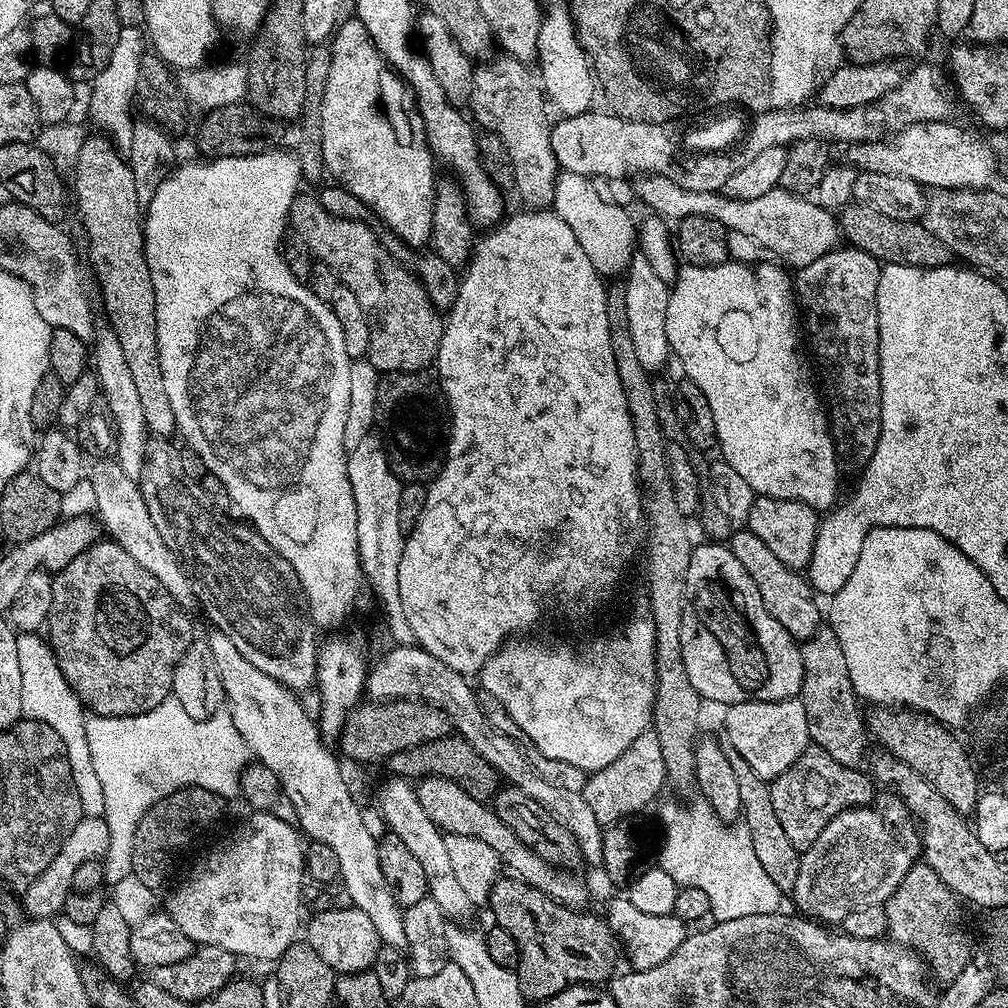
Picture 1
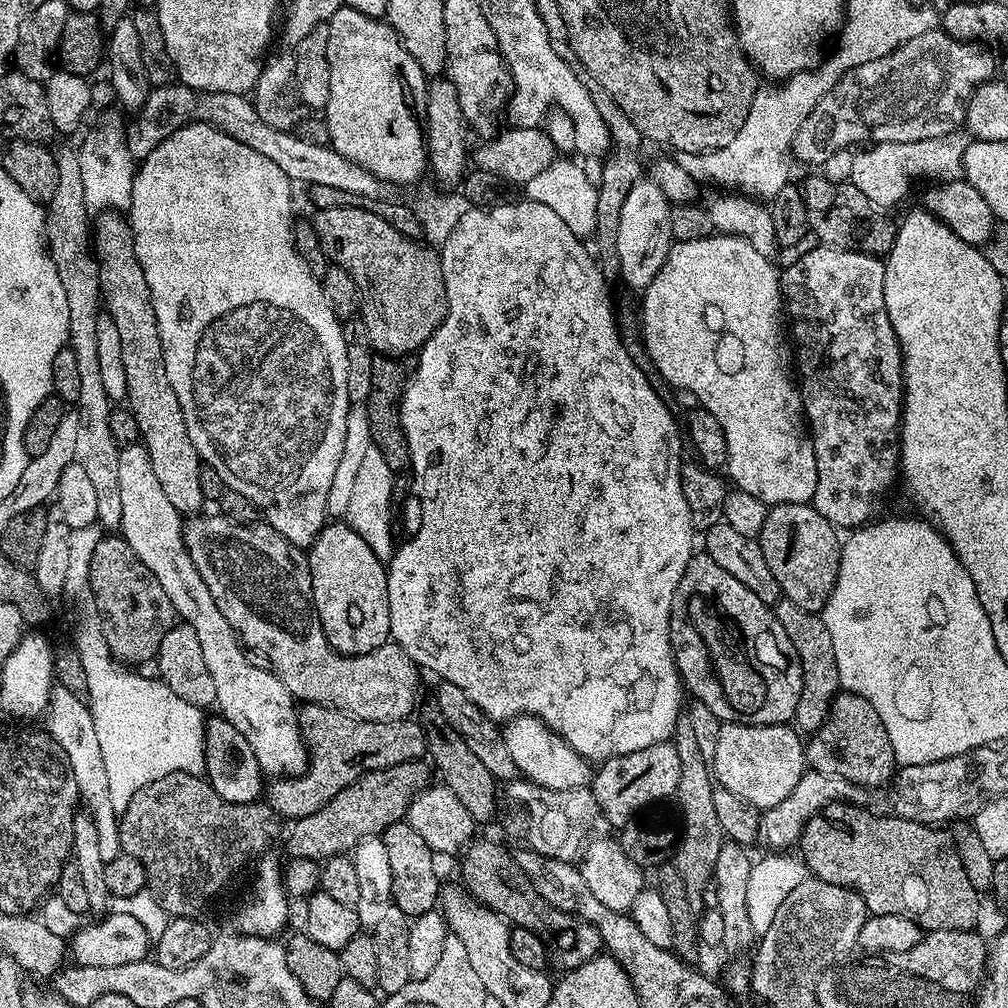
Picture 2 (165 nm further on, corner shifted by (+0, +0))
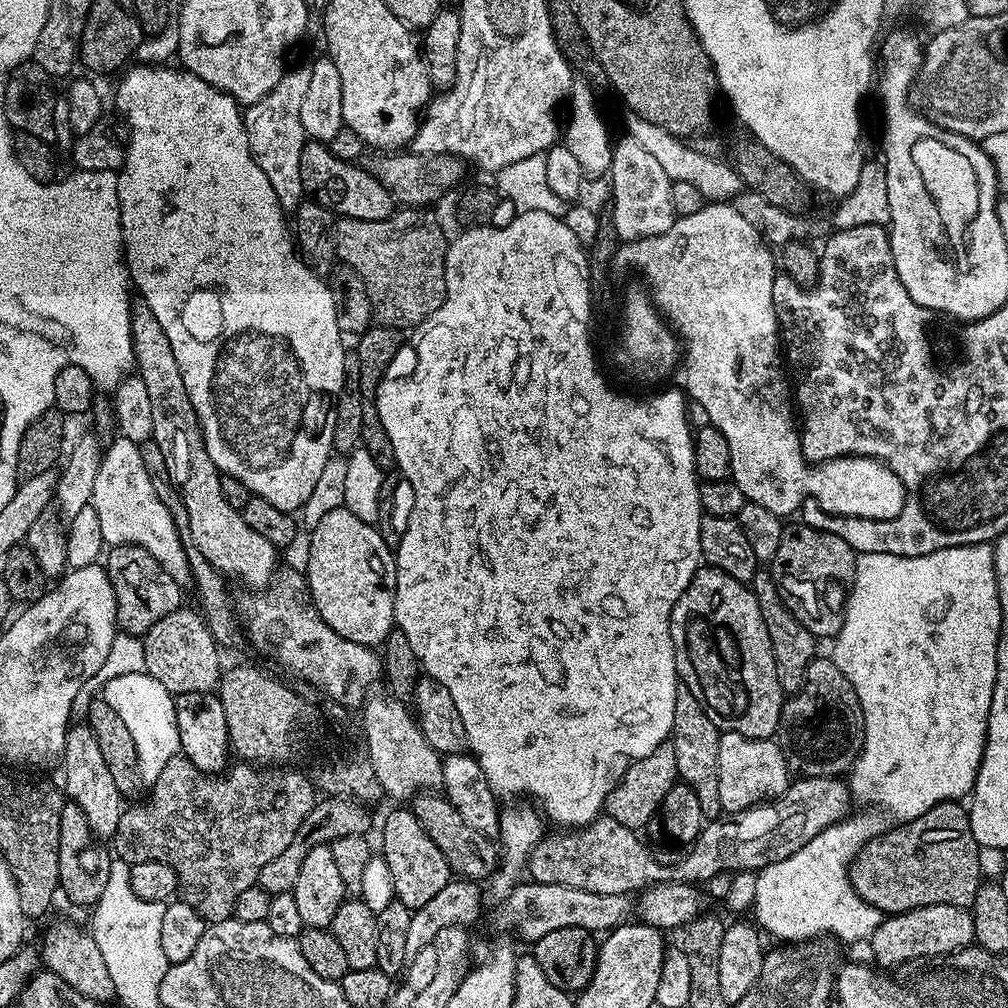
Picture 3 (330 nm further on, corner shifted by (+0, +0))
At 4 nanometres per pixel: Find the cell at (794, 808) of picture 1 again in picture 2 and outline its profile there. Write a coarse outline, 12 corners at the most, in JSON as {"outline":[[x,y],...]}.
{"outline":[[859,804],[809,818],[798,856],[873,916],[973,931],[951,831]]}

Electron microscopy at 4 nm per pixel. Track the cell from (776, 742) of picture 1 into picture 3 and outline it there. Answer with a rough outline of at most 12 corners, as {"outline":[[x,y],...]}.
{"outline":[[721,732],[718,798],[745,812],[788,789],[775,739]]}

